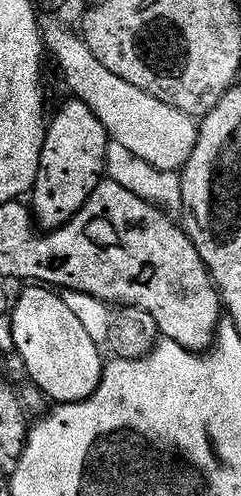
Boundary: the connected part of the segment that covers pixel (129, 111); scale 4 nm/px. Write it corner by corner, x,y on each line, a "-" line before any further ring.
43,21
40,26
45,49
58,61
62,69
62,78
77,101
88,104
92,112
104,124
111,142
124,144
132,156
144,160
161,170
181,171
192,156
198,139
199,123
191,115
172,108
172,104
164,104
164,100
156,100
148,92
140,92
128,80
120,80
120,76
112,76
96,56
92,56
92,48
88,48
81,33
69,30
62,22

